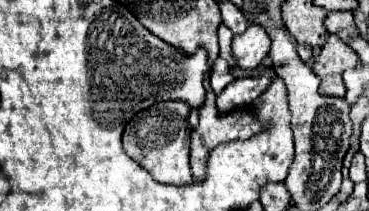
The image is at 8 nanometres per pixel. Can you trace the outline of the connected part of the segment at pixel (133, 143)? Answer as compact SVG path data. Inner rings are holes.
M166 100L150 106L132 118L124 130L122 144L130 158L134 158L144 170L152 174L156 182L162 184L190 184L192 172L188 164L190 148L190 124L188 124L190 106L182 100Z

